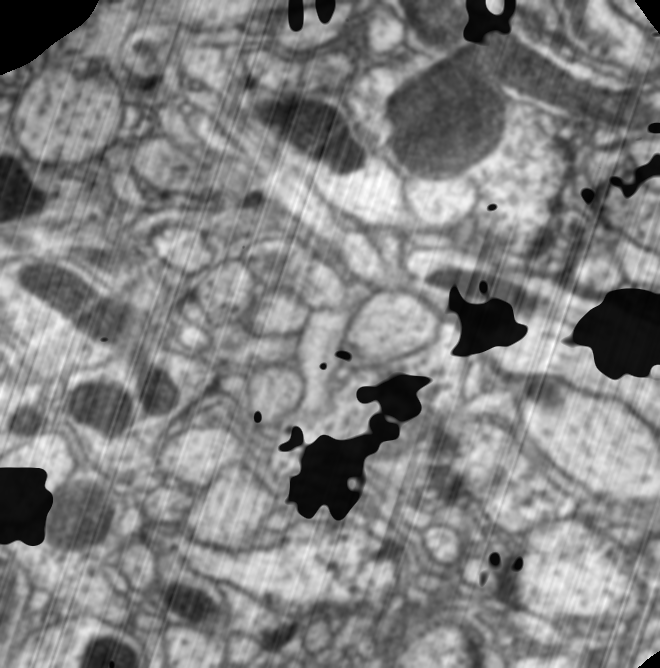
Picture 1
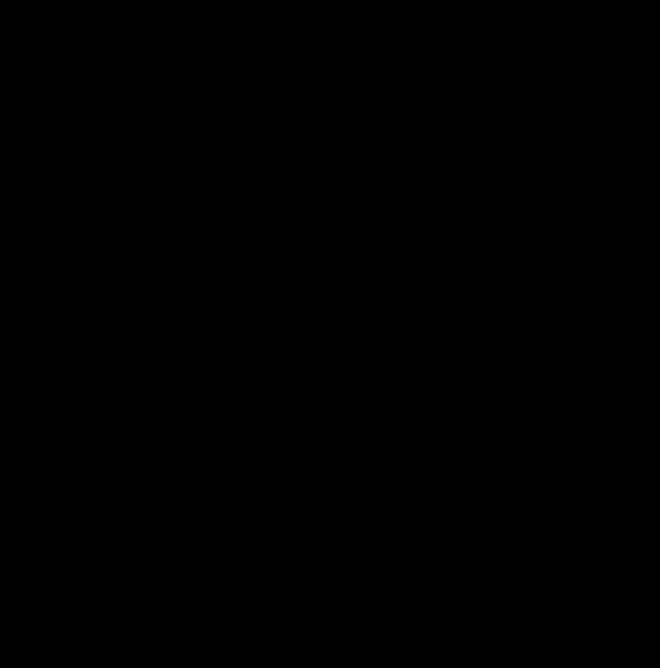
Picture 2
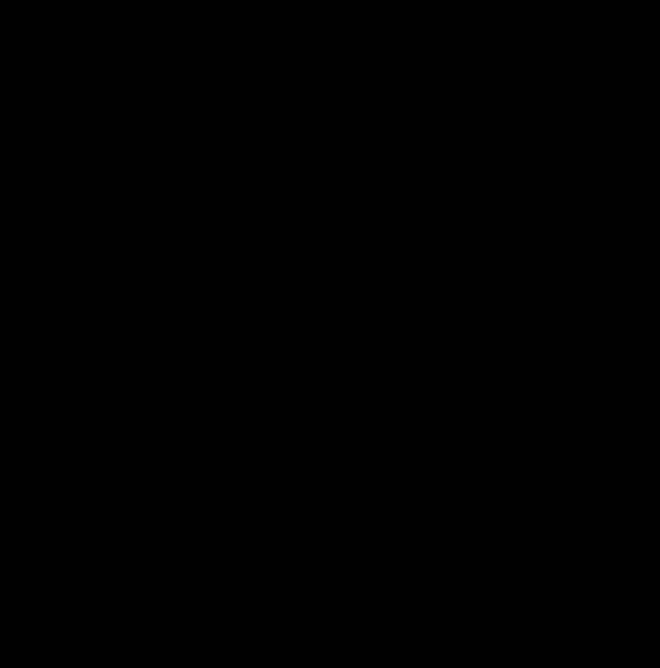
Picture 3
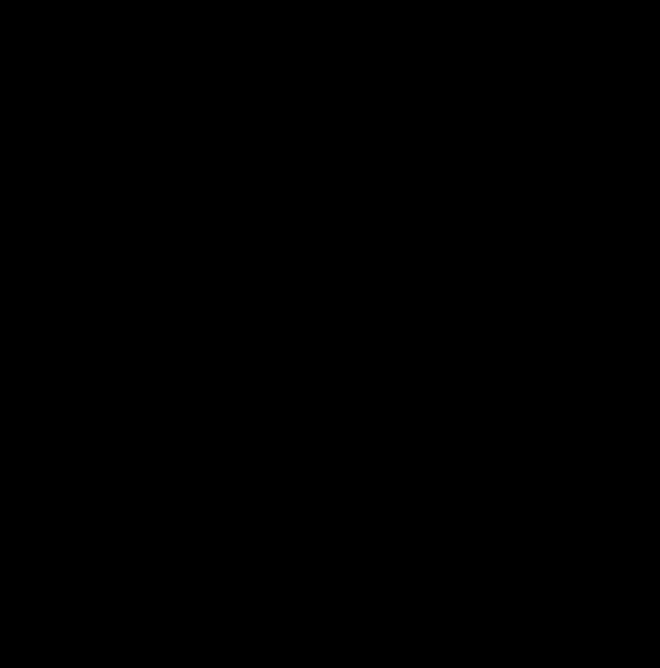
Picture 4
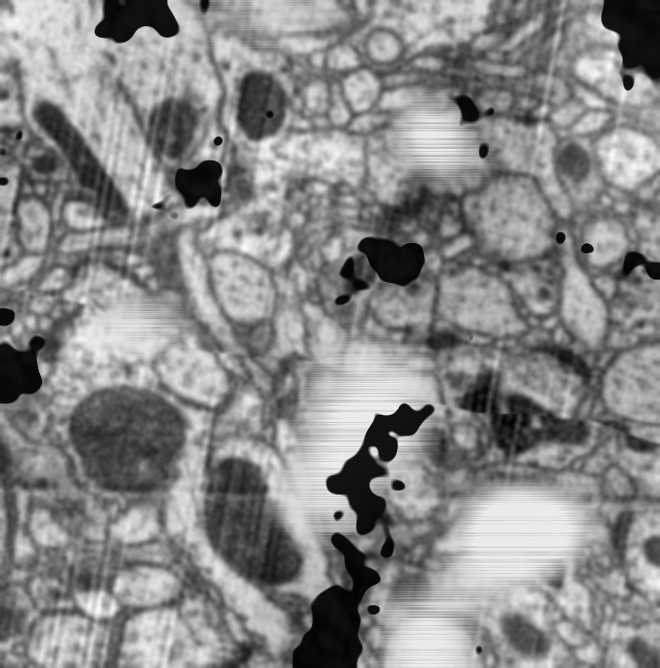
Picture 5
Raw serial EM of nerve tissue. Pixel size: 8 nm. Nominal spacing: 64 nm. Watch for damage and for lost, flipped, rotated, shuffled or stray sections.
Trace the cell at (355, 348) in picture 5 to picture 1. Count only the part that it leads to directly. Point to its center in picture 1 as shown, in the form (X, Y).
(277, 311)

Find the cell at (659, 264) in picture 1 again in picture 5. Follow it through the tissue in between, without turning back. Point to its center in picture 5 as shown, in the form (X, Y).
(33, 221)

